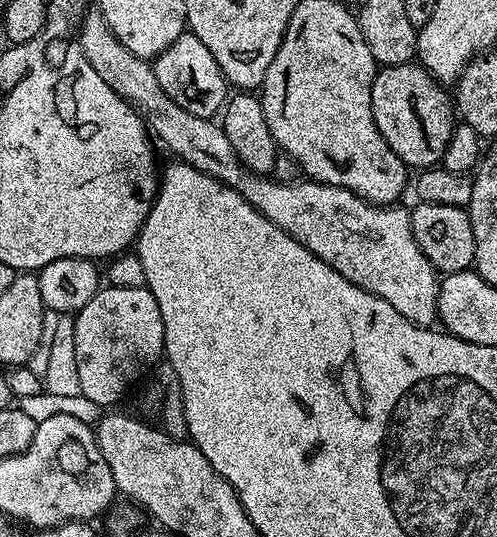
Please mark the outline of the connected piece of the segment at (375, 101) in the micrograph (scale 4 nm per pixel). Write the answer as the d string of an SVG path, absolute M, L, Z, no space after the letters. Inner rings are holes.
M408 62L398 66L383 66L378 69L373 77L373 87L371 88L371 112L383 140L399 156L399 160L404 162L406 167L413 168L433 168L444 159L445 149L453 135L455 125L455 106L451 101L444 85L436 78L430 76L425 67L420 64Z

